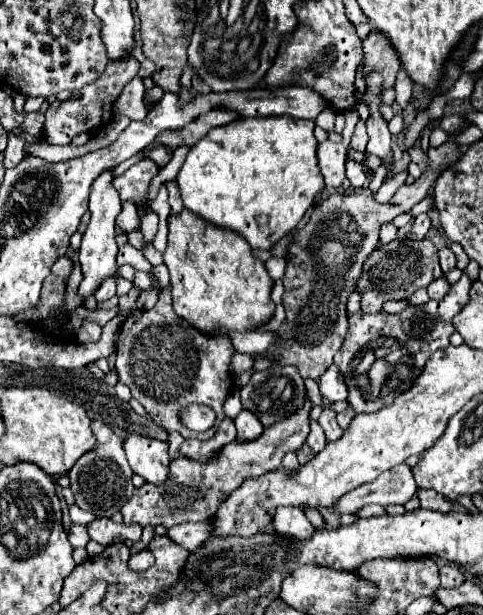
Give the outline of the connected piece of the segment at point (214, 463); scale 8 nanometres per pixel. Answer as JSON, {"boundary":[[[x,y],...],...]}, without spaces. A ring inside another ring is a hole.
{"boundary":[[[306,401],[306,405],[298,413],[274,423],[272,427],[266,427],[264,433],[250,443],[232,441],[232,443],[224,445],[216,453],[216,459],[210,459],[208,463],[196,463],[192,459],[184,459],[184,455],[180,455],[178,459],[174,459],[170,463],[170,477],[166,479],[166,483],[162,483],[162,485],[144,483],[140,489],[134,489],[132,499],[120,509],[124,515],[124,523],[126,525],[138,523],[142,527],[146,527],[146,525],[174,527],[174,525],[180,525],[186,521],[204,523],[206,519],[210,519],[216,513],[218,505],[224,499],[228,499],[228,495],[236,487],[242,485],[244,479],[260,477],[268,471],[280,469],[282,457],[288,451],[298,451],[306,443],[306,437],[310,431],[310,427],[308,427],[310,407],[312,407],[312,403]]]}

